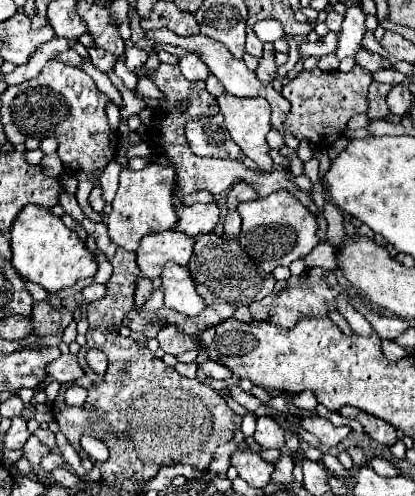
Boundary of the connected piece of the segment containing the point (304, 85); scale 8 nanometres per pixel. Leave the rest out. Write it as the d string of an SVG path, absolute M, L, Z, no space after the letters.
M354 65L352 71L300 71L292 81L282 87L282 95L290 101L290 113L286 115L286 133L308 139L314 145L330 145L344 131L350 117L368 111L368 87L372 83L372 73L360 65Z

